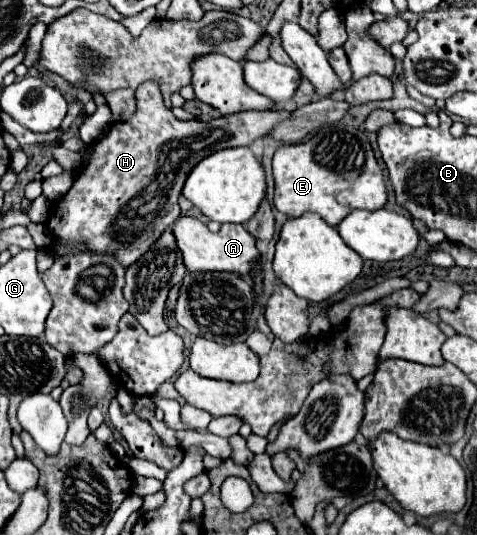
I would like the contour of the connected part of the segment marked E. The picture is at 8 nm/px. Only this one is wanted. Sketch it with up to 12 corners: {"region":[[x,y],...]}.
{"region":[[325,126],[273,156],[273,204],[337,226],[387,202],[363,130]]}

